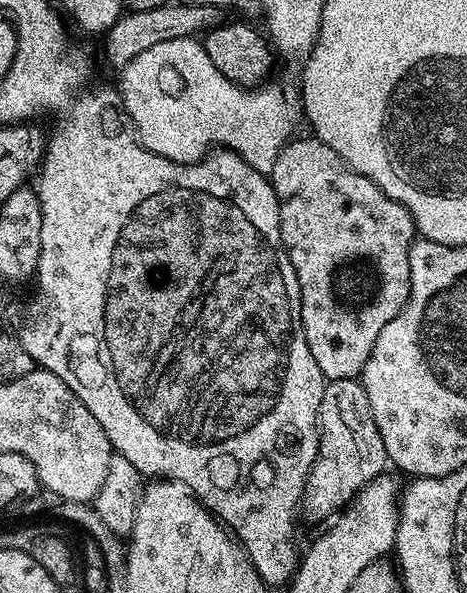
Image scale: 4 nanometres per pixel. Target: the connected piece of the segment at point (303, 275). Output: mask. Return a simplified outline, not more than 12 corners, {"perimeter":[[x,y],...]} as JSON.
{"perimeter":[[319,137],[270,182],[325,380],[408,303],[416,222]]}

